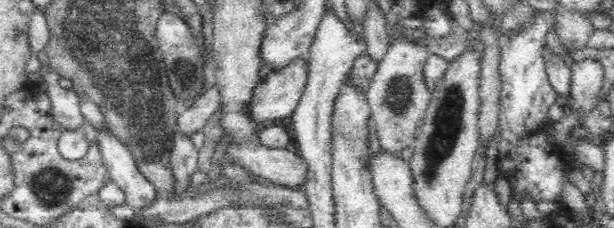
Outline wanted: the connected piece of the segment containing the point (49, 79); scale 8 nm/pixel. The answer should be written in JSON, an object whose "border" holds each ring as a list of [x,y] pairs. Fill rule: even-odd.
{"border":[[[43,62],[46,74],[43,76],[48,93],[53,101],[54,117],[59,122],[68,126],[82,124],[83,114],[78,105],[77,92],[72,89],[63,88],[59,79],[61,76],[55,74],[50,68],[49,62]]]}

